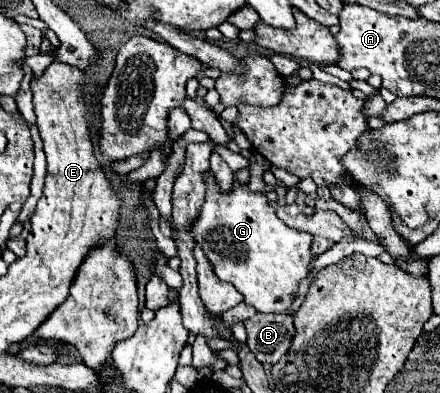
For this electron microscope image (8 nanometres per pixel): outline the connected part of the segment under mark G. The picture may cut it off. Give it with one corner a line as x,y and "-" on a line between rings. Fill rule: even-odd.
211,171
203,173
205,181
205,201
201,205
199,217
191,225
191,237
197,245
205,251
213,273
221,281
229,281
235,289
245,297
247,305
253,305
261,313
285,313
293,303
291,293
297,291
301,279
309,275
309,257
311,257
311,235
305,231
297,231
287,227
277,215
275,209
269,205
265,193
249,191
247,185
235,183
229,193
221,193
215,177

